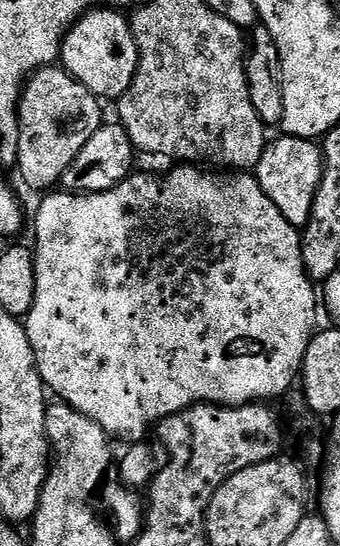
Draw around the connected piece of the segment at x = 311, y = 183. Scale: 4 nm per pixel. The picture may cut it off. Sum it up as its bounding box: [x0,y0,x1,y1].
[254,136,324,228]

